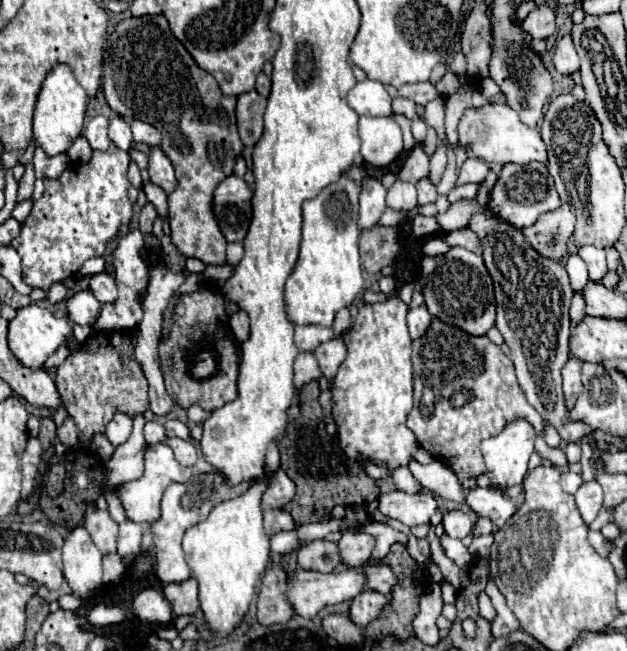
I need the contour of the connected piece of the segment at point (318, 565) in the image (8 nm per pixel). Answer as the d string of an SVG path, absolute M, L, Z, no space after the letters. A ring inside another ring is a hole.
M316 540L300 546L298 550L298 566L304 570L316 572L332 572L340 564L338 546L332 542Z

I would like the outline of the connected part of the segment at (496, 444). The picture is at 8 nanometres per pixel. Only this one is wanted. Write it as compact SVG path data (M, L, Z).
M516 420L508 424L498 436L482 440L480 448L486 462L486 476L492 480L492 486L496 490L506 490L510 486L522 484L524 480L524 474L528 470L528 458L534 452L534 428L526 420Z

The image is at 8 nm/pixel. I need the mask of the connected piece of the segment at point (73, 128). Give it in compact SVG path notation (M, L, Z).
M60 64L46 76L34 108L34 142L46 152L46 156L64 154L70 144L80 136L86 114L86 102L88 96L72 76L72 70L68 66Z

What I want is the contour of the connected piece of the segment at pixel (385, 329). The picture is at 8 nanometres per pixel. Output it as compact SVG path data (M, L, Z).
M396 296L392 300L380 304L364 304L358 310L354 326L342 334L348 340L348 356L340 366L336 378L332 380L332 398L334 408L332 416L338 424L338 438L336 442L344 450L344 454L352 460L372 460L374 464L386 462L390 470L398 466L406 466L414 452L418 450L418 442L414 434L406 426L406 416L412 410L412 338L408 336L406 328L406 312L408 306Z

